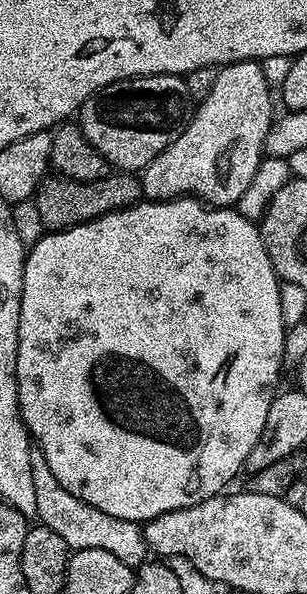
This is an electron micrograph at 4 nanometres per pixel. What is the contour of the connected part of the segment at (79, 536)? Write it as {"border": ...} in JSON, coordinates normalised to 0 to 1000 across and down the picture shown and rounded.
{"border":[[[117,749],[101,751],[94,773],[101,774],[104,813],[114,818],[121,875],[182,901],[221,914],[228,924],[283,926],[287,921],[326,921],[329,926],[355,928],[384,941],[417,948],[427,955],[446,955],[476,941],[476,909],[466,904],[459,886],[436,877],[378,874],[375,869],[349,867],[313,859],[293,848],[274,848],[241,833],[212,827],[169,798],[143,763]]]}

